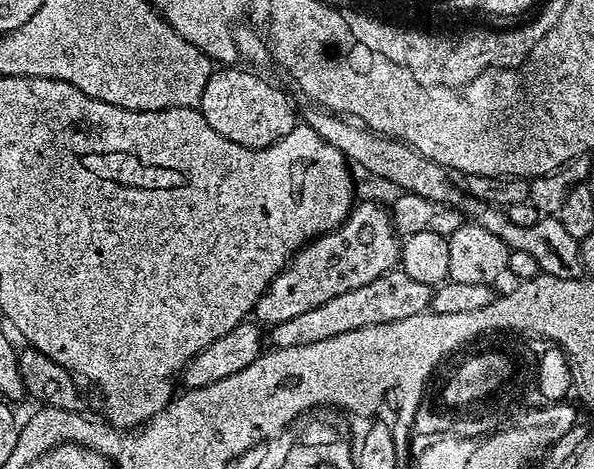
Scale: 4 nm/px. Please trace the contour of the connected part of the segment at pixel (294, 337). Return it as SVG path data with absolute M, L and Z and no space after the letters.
M395 268L376 276L376 280L363 284L361 288L352 288L352 292L334 296L311 311L292 316L291 319L271 327L268 340L275 349L303 347L331 339L332 336L344 335L346 332L356 332L356 328L372 328L376 324L408 320L408 316L416 316L429 307L431 293L432 287L428 284L420 284L420 280L412 280L408 272Z

